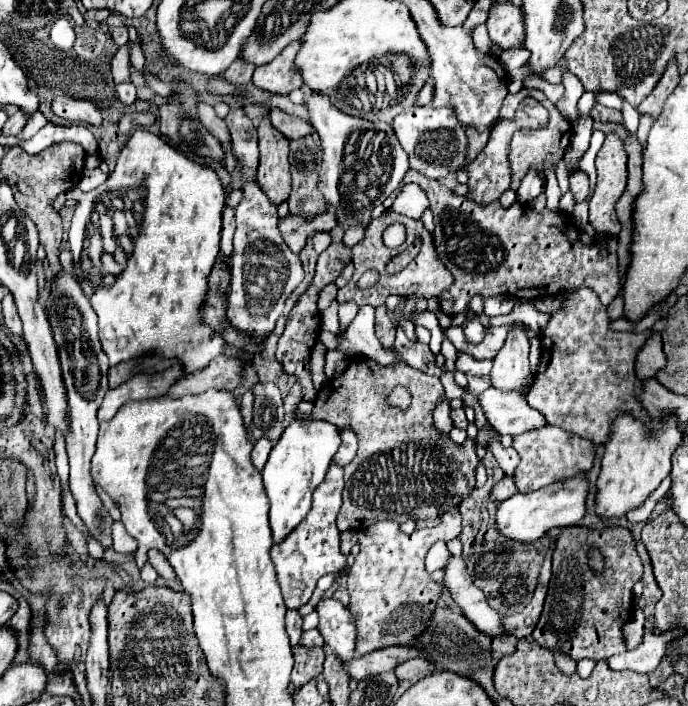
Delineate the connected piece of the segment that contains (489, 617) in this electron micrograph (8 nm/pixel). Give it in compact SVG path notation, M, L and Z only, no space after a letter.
M454 538L446 542L450 558L444 564L444 586L450 590L454 602L462 608L464 616L488 636L504 636L506 630L500 622L500 614L492 610L480 588L474 586L466 572L466 562L462 558L462 540Z

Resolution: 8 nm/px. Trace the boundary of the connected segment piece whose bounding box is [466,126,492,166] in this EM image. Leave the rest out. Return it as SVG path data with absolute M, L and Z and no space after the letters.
M466 126L466 136L468 136L468 154L466 154L466 160L468 162L466 162L466 166L482 152L482 148L486 146L486 142L490 138L490 130L492 130L492 126L488 130L476 134L476 128L474 126Z

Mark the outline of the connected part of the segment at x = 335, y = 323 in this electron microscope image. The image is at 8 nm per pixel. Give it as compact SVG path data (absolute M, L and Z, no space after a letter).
M336 299L321 312L321 329L337 334L339 332L338 302Z

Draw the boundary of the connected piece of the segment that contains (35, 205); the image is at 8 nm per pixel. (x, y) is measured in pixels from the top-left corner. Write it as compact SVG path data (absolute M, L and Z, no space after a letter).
M60 142L60 144L46 148L44 152L36 154L36 156L28 156L22 148L14 146L2 160L2 172L14 190L14 198L16 198L20 210L36 224L38 234L40 234L40 244L46 248L48 262L50 262L50 268L54 274L56 274L56 270L62 270L62 266L58 262L58 246L62 242L62 220L60 220L58 212L52 208L52 200L60 192L68 192L70 188L74 188L78 184L80 174L84 170L84 156L86 156L86 152L78 144Z

